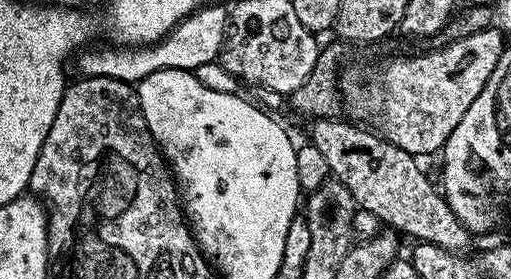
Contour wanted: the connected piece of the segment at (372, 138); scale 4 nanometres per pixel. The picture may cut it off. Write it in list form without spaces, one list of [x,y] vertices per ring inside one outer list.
[[[336,116],[315,119],[311,123],[313,126],[310,143],[317,146],[318,150],[325,155],[326,162],[329,163],[332,172],[331,177],[346,186],[357,207],[377,215],[385,227],[399,232],[401,235],[404,233],[414,238],[415,241],[442,246],[447,252],[467,253],[466,250],[470,244],[470,239],[472,239],[471,232],[454,214],[454,210],[451,210],[449,204],[444,201],[441,191],[437,185],[435,188],[427,174],[422,170],[417,157],[402,150],[401,147],[394,146],[393,143],[371,129],[365,128],[366,130],[364,130],[340,119]]]

